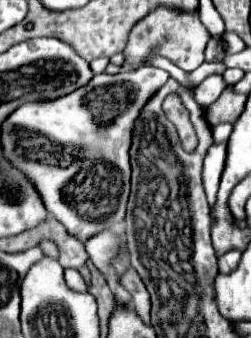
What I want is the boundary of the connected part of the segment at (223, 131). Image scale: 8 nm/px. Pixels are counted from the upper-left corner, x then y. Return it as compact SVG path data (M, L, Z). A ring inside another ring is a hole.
M217 124L217 126L213 126L213 128L211 128L213 140L215 140L217 144L219 144L219 142L225 142L225 140L229 138L231 130L233 130L233 124Z

